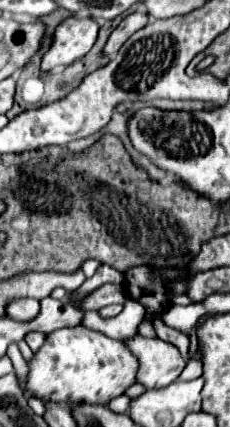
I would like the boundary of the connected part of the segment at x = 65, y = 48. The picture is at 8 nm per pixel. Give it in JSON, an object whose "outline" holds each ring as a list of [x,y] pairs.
{"outline":[[[68,17],[64,19],[52,37],[50,49],[42,55],[42,69],[50,71],[54,67],[66,67],[82,59],[94,45],[100,25],[90,17]]]}

